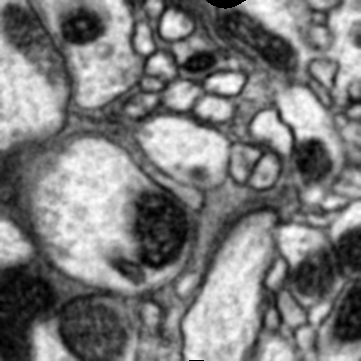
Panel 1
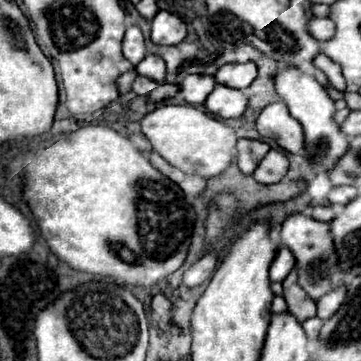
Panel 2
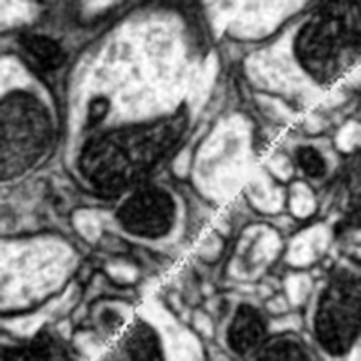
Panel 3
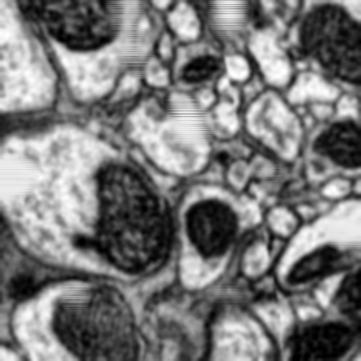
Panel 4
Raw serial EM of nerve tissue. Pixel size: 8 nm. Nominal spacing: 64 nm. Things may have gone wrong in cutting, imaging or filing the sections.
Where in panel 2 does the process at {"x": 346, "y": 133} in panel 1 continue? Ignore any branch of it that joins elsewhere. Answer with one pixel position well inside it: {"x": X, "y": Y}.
{"x": 356, "y": 125}

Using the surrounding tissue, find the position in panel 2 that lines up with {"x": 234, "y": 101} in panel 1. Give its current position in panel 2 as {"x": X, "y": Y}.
{"x": 243, "y": 95}

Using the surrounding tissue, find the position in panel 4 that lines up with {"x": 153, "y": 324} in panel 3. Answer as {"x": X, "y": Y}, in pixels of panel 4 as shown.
{"x": 325, "y": 237}

